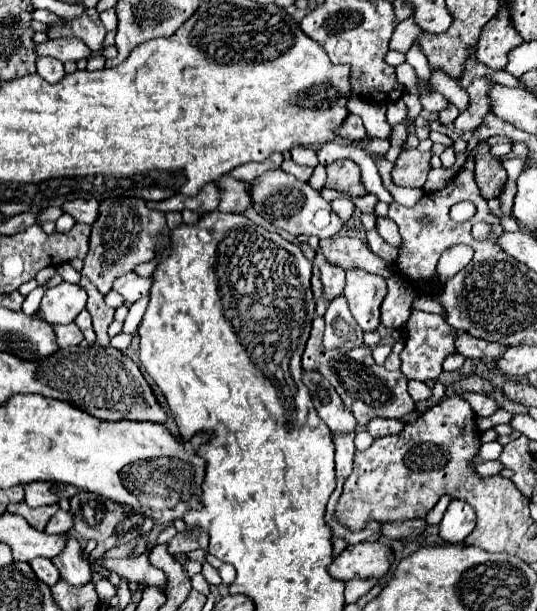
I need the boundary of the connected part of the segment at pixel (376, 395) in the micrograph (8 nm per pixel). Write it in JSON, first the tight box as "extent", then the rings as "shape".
{"extent":[303,316,415,428],"shape":[[[317,316],[313,320],[311,336],[303,354],[303,370],[315,370],[333,384],[343,404],[353,412],[359,428],[367,426],[367,422],[371,422],[373,418],[403,418],[415,412],[415,400],[407,392],[405,374],[401,374],[399,370],[389,372],[383,366],[377,366],[371,356],[371,348],[367,346],[353,350],[345,348],[327,350],[321,340],[323,340],[323,318]]]}

